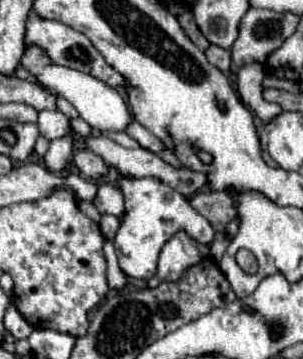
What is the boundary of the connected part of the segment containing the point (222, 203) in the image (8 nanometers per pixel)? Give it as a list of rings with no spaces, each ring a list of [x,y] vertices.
[[[216,190],[198,192],[198,194],[192,194],[192,198],[188,198],[188,202],[212,226],[224,226],[230,220],[238,218],[236,206],[234,206],[232,198],[226,192],[216,192]]]

